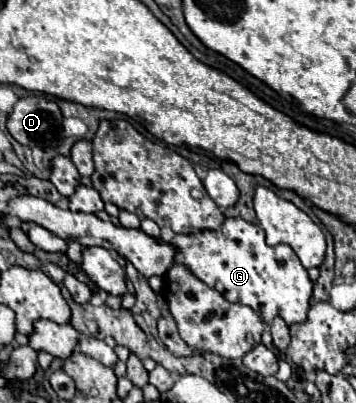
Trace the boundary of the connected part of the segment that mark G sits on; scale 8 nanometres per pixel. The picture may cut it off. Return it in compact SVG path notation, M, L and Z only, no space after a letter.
M225 219L221 231L201 231L197 235L175 235L171 243L179 249L175 263L189 267L205 285L217 289L225 299L239 301L255 309L269 325L277 315L287 325L307 317L313 281L289 245L269 247L259 225L243 219Z

